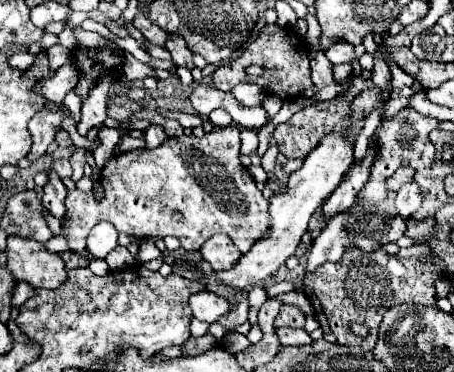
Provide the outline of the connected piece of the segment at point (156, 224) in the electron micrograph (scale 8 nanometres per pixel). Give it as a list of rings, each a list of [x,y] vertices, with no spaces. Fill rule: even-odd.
[[[228,125],[214,127],[204,137],[170,137],[156,149],[124,151],[102,169],[104,197],[100,201],[96,201],[94,191],[68,191],[60,235],[68,239],[70,251],[80,253],[86,249],[88,231],[96,223],[108,221],[118,233],[134,239],[172,235],[186,251],[198,251],[206,239],[224,233],[240,253],[246,253],[268,231],[270,215],[268,201],[238,159],[238,149],[240,131]],[[172,211],[180,211],[184,221],[172,221]]]

